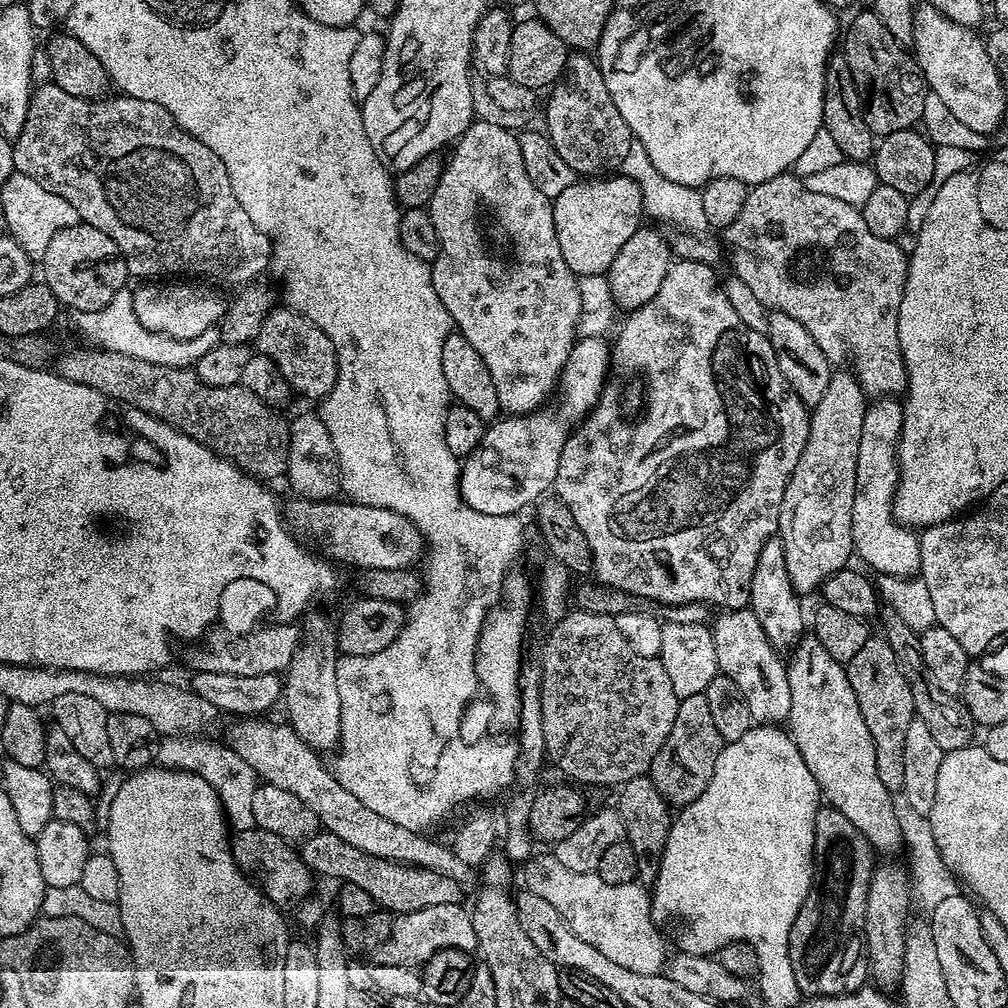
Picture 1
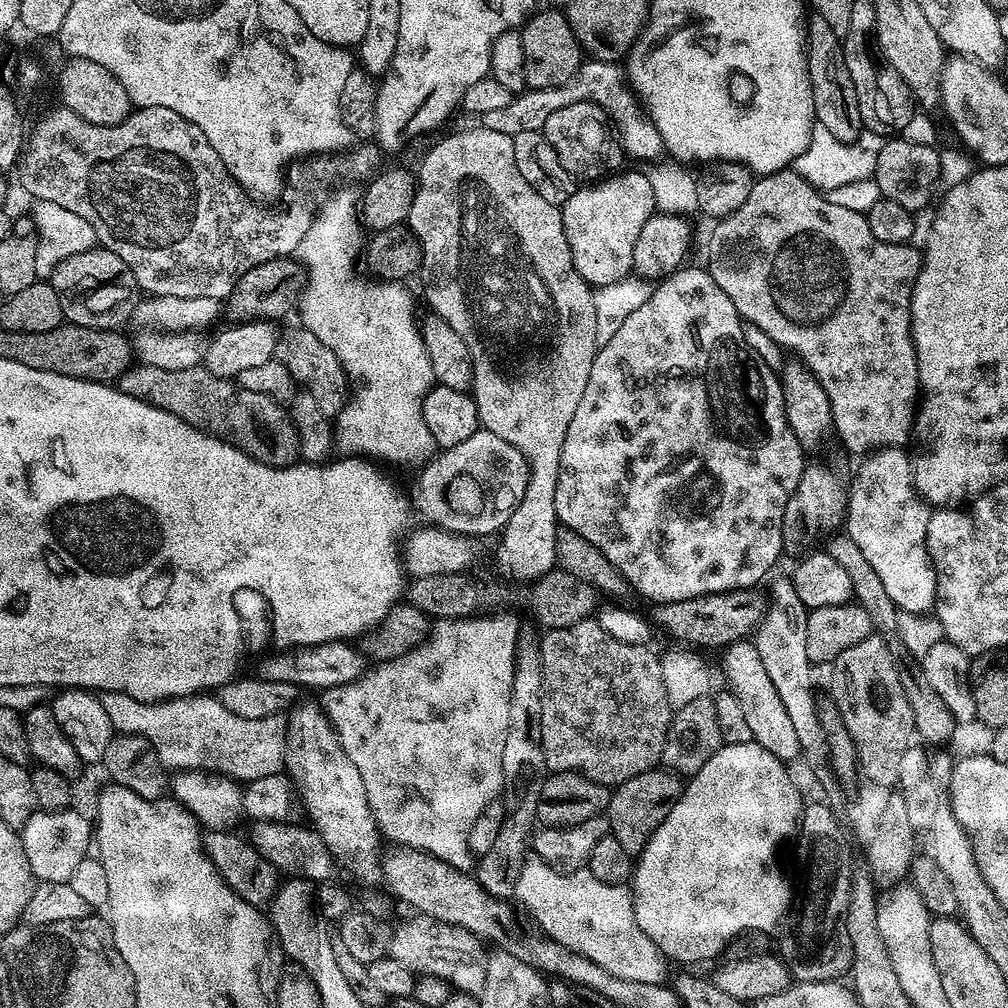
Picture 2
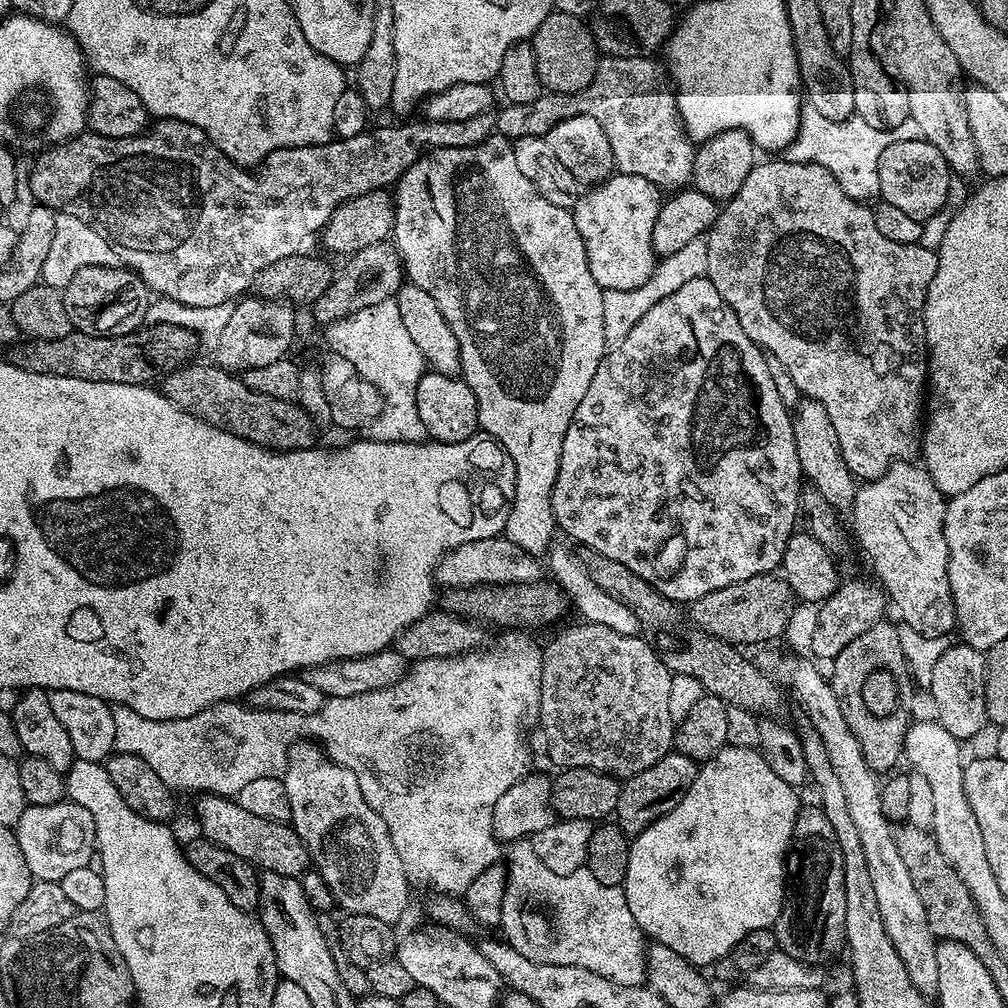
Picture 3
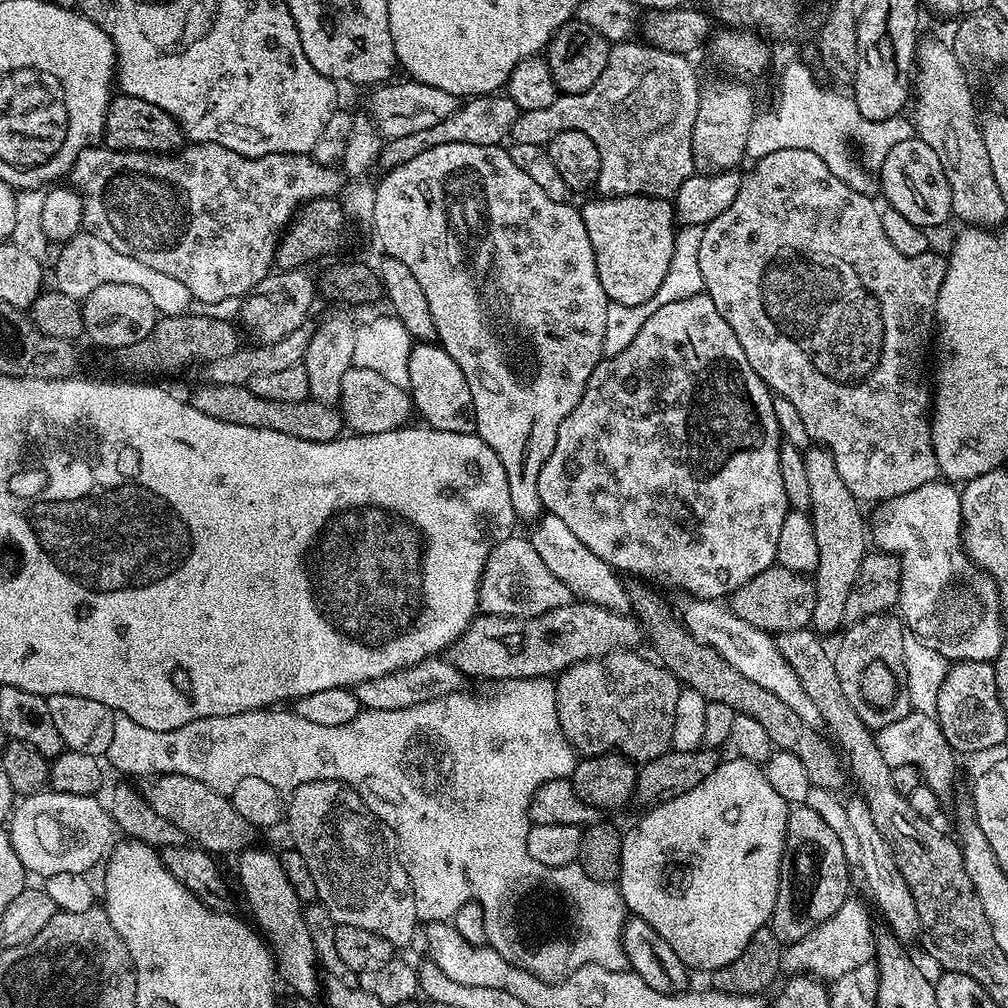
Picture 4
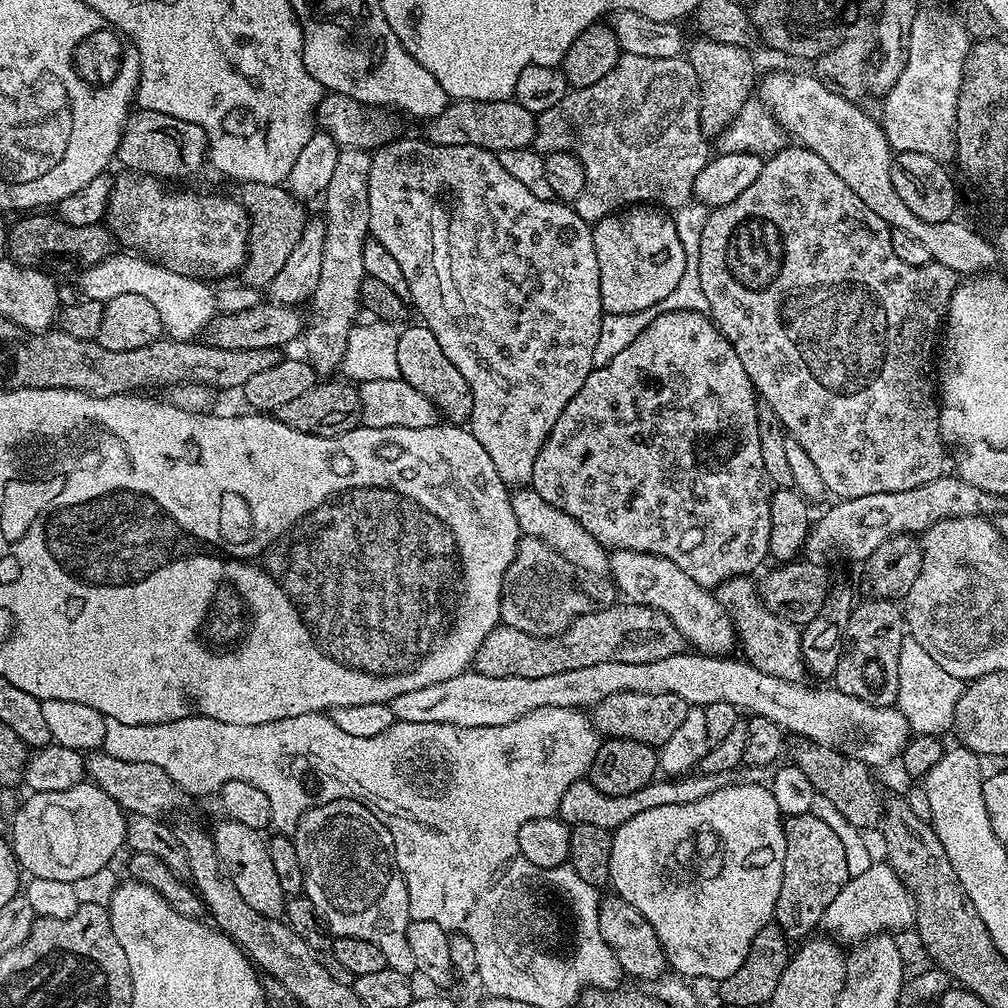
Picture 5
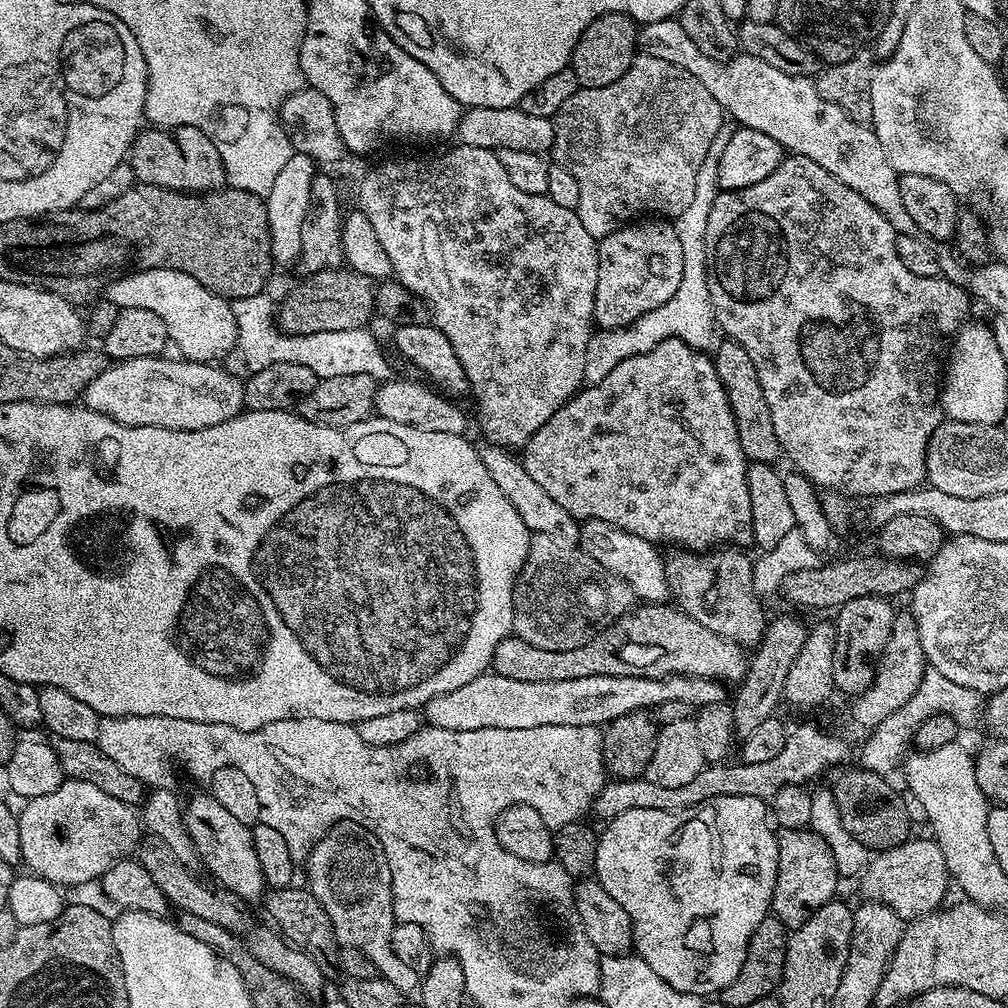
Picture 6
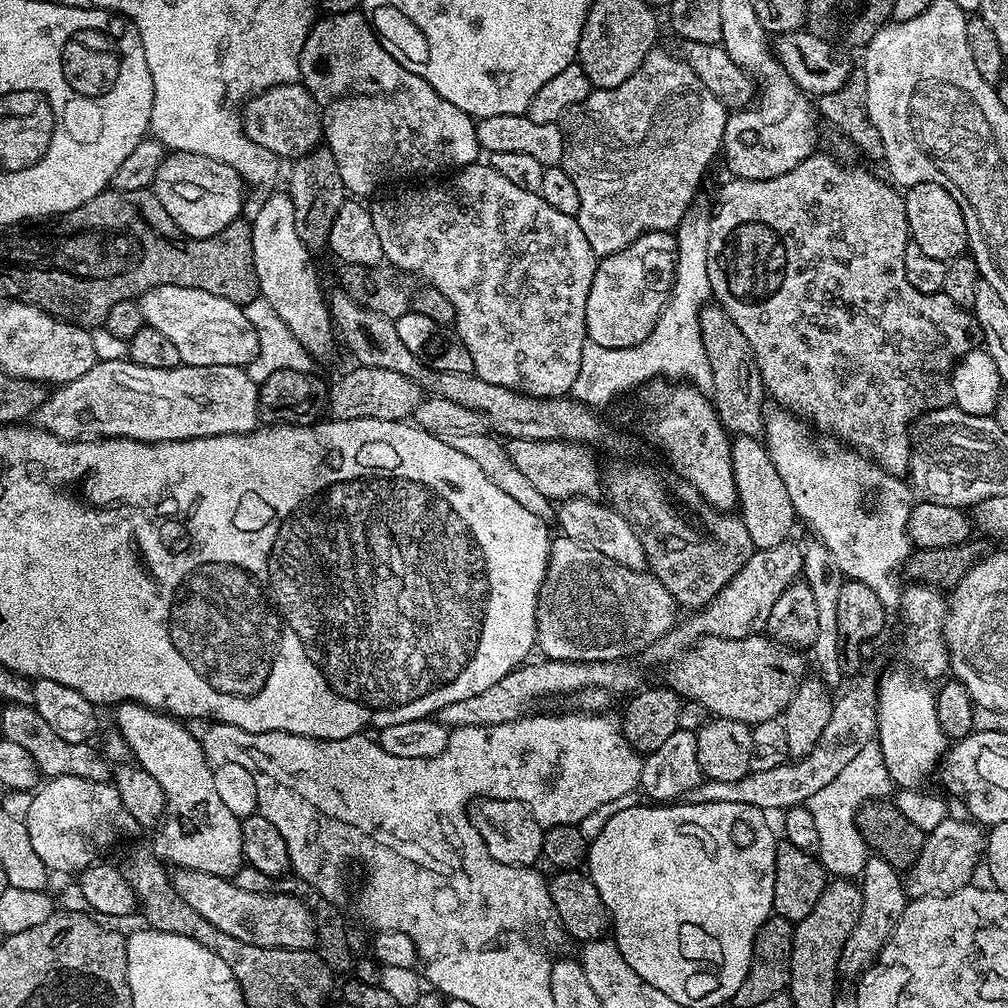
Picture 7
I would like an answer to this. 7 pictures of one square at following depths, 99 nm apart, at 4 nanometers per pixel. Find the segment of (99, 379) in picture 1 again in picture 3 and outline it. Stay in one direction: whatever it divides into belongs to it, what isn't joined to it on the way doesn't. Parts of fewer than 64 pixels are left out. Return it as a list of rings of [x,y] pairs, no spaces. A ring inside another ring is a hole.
[[[189,362],[163,377],[164,397],[174,402],[174,406],[186,410],[186,414],[194,414],[194,418],[210,426],[218,426],[218,430],[263,448],[271,448],[273,452],[293,452],[299,448],[311,448],[317,443],[316,423],[299,404],[291,400],[266,398],[266,394],[250,390],[250,386],[246,386],[239,375],[215,363],[196,363]]]

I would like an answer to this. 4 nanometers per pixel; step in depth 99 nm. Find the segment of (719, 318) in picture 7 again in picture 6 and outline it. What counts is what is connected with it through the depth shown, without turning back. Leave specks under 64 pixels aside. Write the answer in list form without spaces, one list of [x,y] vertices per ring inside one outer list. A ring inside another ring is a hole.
[[[724,338],[714,349],[714,363],[728,395],[728,405],[738,426],[738,442],[744,455],[753,464],[775,465],[776,459],[782,456],[778,434],[774,434],[774,418],[770,418],[770,406],[766,406],[766,394],[762,394],[762,382],[758,382],[758,370],[754,370],[750,354],[746,354],[738,342]]]

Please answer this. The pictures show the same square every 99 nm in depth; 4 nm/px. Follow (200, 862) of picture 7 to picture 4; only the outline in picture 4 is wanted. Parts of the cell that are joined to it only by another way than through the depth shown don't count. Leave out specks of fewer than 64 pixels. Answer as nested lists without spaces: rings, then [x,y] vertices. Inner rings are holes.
[[[260,847],[245,848],[238,856],[240,865],[236,868],[236,876],[240,879],[244,900],[252,911],[251,919],[255,927],[263,934],[274,953],[279,979],[283,983],[285,980],[294,991],[300,992],[296,994],[301,997],[315,997],[315,992],[319,993],[322,988],[322,972],[318,967],[310,930],[306,930],[304,905],[300,903],[298,894],[294,894],[294,886],[290,886],[290,878],[286,878],[286,870],[282,870],[279,855]]]

